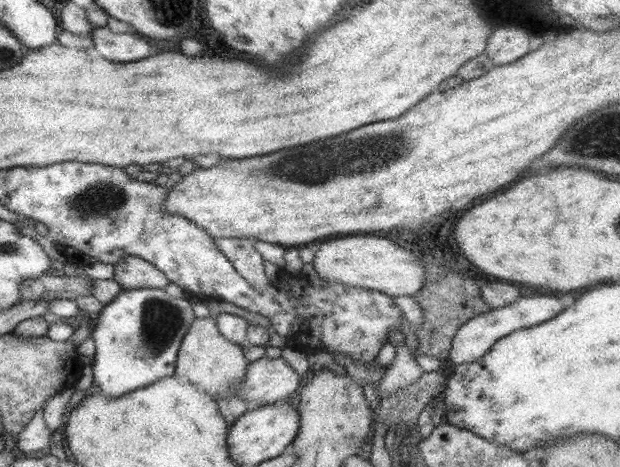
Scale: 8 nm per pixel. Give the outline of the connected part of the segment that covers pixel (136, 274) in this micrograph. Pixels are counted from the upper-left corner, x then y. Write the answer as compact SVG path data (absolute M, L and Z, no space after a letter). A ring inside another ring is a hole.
M135 256L123 257L113 265L113 281L126 289L158 288L163 289L169 281L142 258Z

